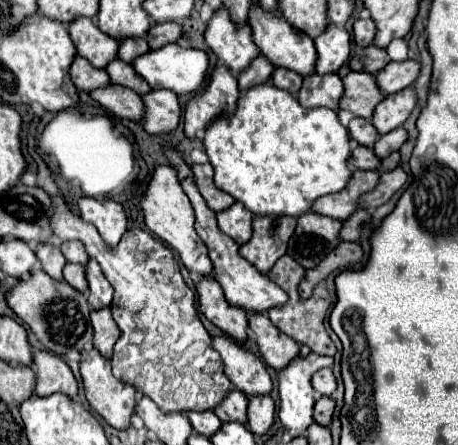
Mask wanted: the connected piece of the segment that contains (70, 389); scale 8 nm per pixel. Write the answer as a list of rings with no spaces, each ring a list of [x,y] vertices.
[[[34,351],[36,367],[36,395],[48,397],[64,393],[70,399],[78,397],[78,383],[72,369],[50,351]]]

